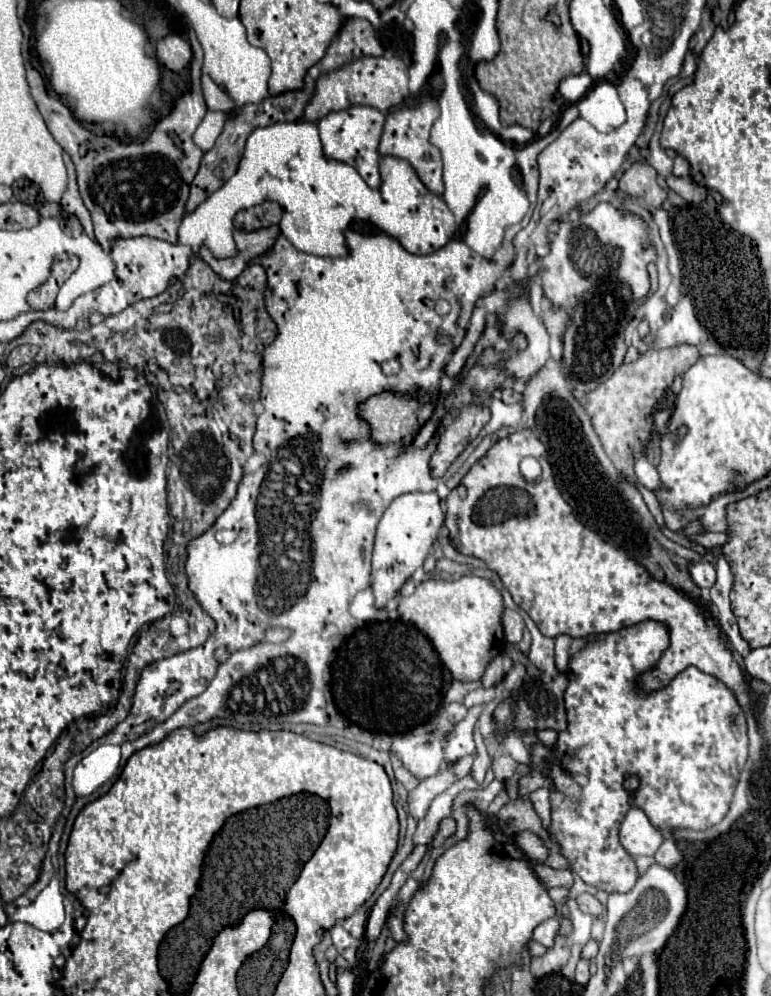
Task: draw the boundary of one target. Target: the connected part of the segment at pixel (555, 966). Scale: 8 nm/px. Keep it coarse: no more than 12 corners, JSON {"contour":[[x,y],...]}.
{"contour":[[562,936],[544,956],[530,960],[534,976],[558,972],[570,956]]}

